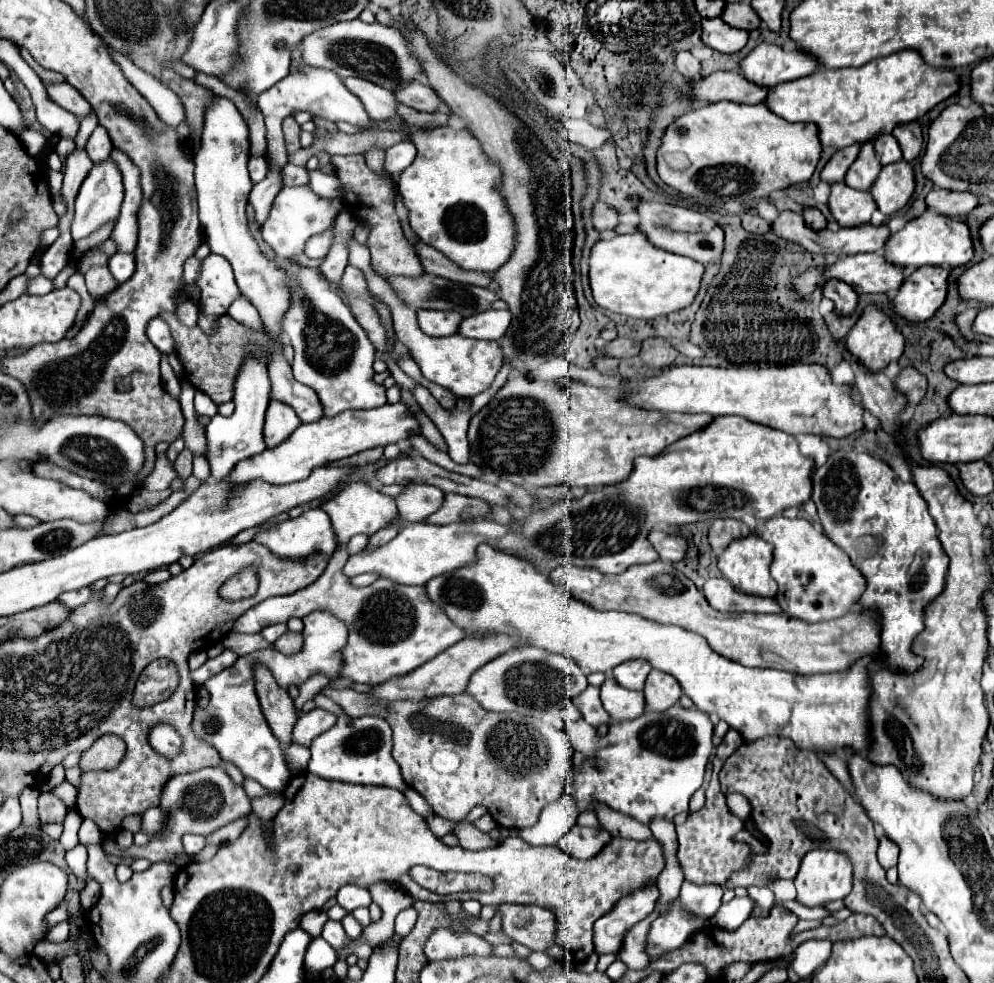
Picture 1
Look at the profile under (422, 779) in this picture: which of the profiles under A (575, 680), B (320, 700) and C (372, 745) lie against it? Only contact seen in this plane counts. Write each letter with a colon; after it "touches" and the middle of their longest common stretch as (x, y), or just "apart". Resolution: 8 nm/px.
A: touches (500, 711)
B: touches (334, 701)
C: touches (391, 740)

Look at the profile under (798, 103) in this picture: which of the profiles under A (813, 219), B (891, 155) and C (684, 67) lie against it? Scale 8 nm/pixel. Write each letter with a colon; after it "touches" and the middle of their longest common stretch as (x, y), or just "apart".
A: apart
B: touches (881, 134)
C: apart

